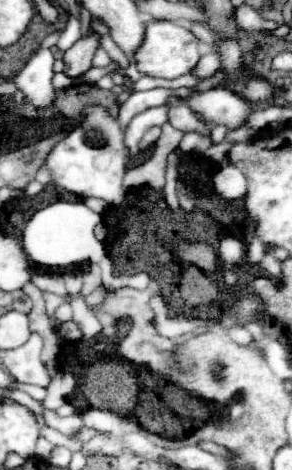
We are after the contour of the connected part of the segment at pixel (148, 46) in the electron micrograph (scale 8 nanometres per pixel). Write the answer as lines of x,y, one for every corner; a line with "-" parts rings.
157,20
147,26
145,42
141,44
141,48
135,54
135,62
137,62
137,68
141,74
153,76
153,78
167,78
167,80
179,78
183,74
193,74
199,58
201,58
199,38
183,24
175,24
175,22
167,22
167,20

